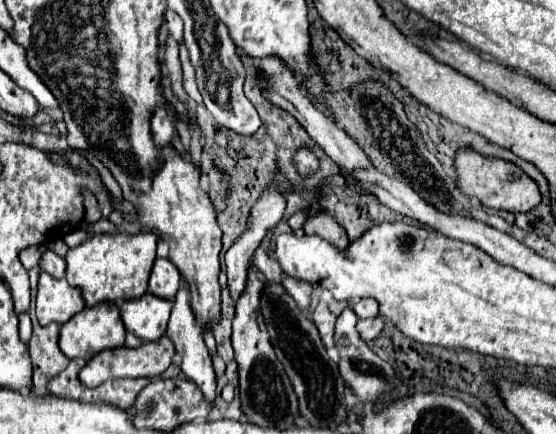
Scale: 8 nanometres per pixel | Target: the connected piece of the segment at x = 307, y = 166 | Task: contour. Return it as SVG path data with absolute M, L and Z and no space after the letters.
M299 148L297 150L297 154L293 156L293 166L297 168L297 172L303 176L303 178L307 178L307 176L311 176L313 172L317 172L319 170L319 160L317 160L317 156L309 150L309 148Z

